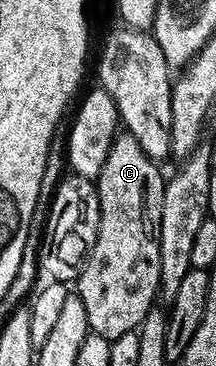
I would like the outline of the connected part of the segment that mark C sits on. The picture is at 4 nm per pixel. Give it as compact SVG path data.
M123 131L116 136L114 143L109 147L109 155L97 178L101 211L97 243L93 243L93 251L83 265L77 282L77 292L81 303L85 303L85 315L89 315L91 332L101 335L106 341L116 341L121 335L136 332L161 293L159 228L161 227L165 173L162 173L158 167L160 166L157 161L141 149L137 139L131 133Z

